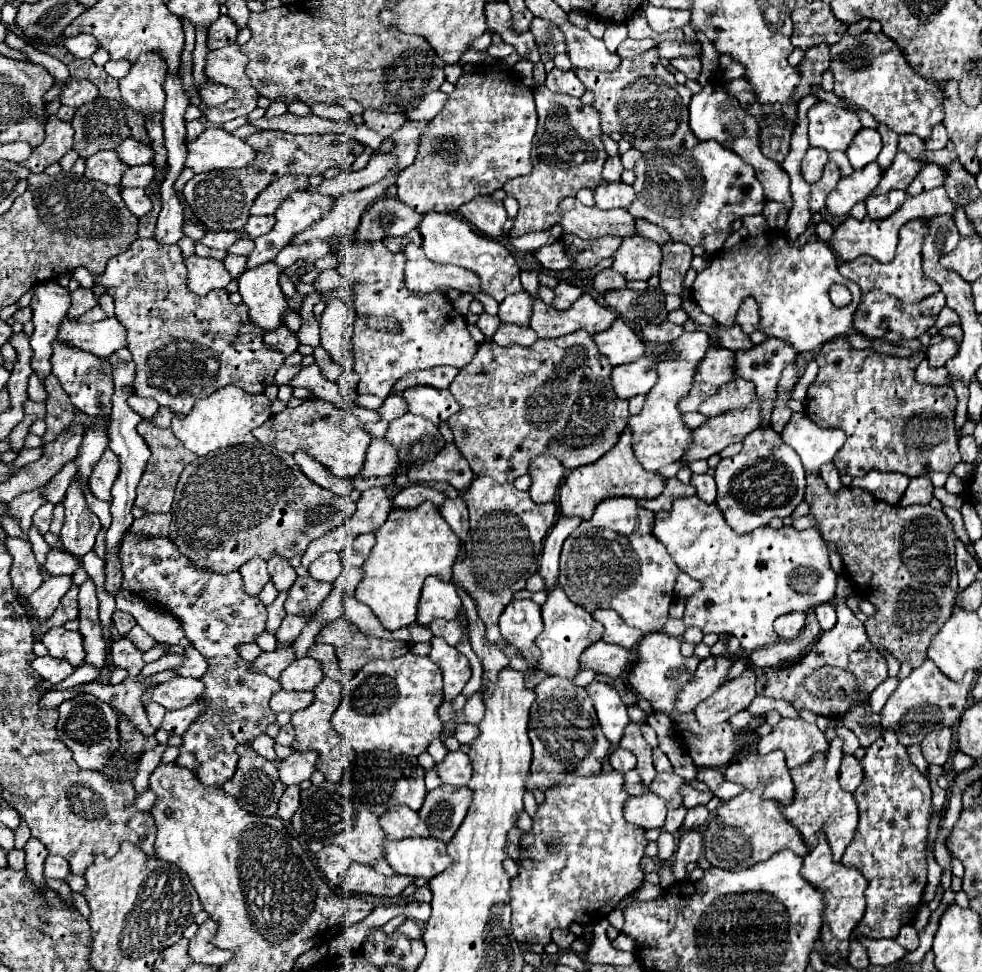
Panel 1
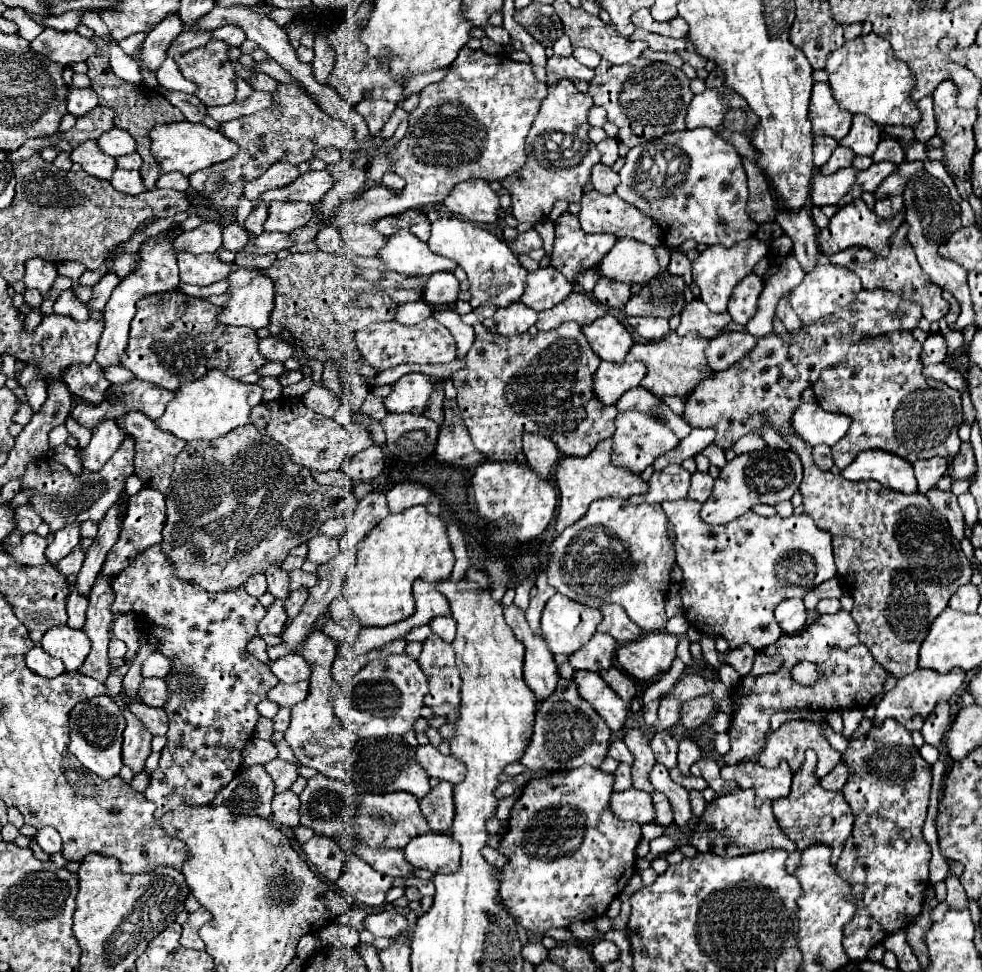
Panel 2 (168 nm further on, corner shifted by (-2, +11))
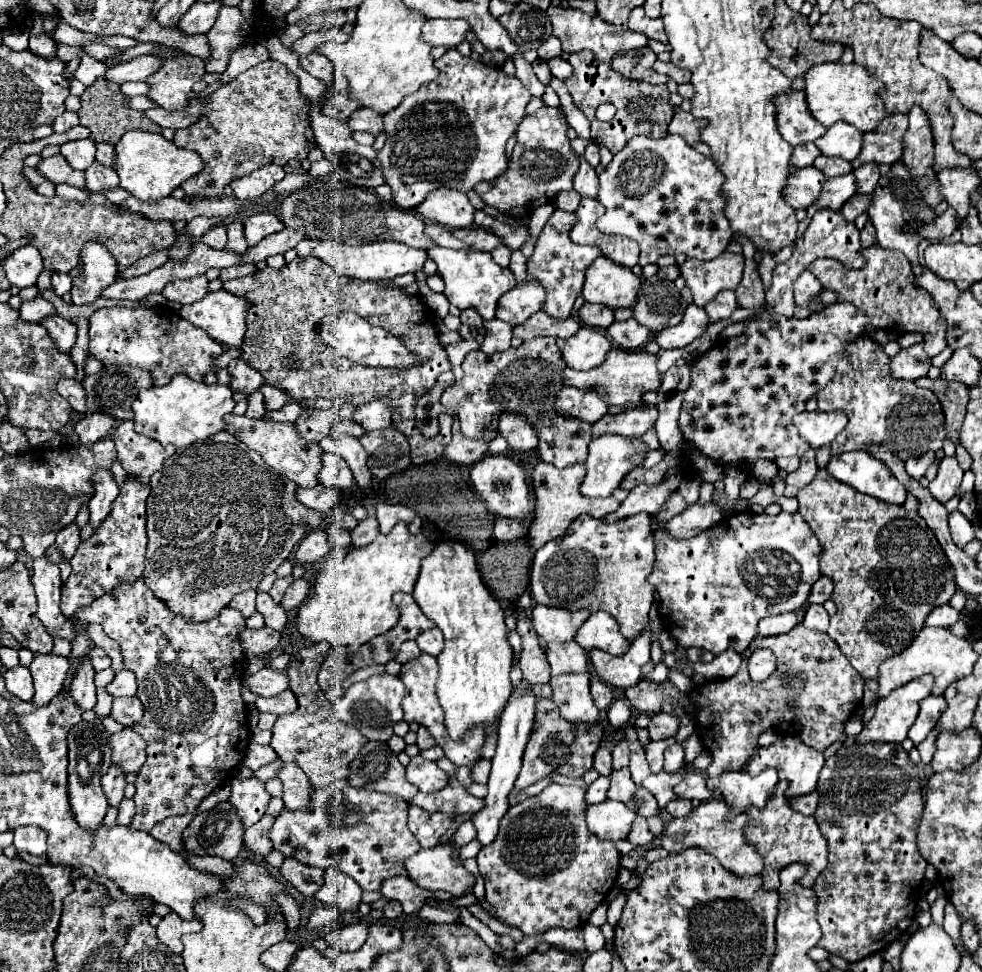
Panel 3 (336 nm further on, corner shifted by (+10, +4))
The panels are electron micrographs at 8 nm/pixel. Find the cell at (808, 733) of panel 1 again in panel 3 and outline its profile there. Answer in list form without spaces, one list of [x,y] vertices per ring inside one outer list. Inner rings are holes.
[[[780,738],[778,742],[770,744],[770,746],[760,746],[758,752],[752,756],[752,760],[748,762],[746,766],[746,772],[748,774],[758,774],[762,772],[764,768],[776,768],[778,770],[778,776],[780,778],[786,778],[790,782],[788,790],[786,790],[786,796],[788,798],[796,798],[796,796],[802,796],[802,794],[808,794],[816,788],[816,782],[818,782],[818,774],[824,766],[824,754],[806,746],[802,740],[796,740],[796,738]]]

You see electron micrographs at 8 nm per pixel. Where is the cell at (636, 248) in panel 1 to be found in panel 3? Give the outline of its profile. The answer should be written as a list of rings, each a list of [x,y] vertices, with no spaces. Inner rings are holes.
[[[600,256],[586,272],[582,296],[586,302],[610,308],[632,308],[640,282],[640,276],[636,276],[630,268],[622,268],[620,264]]]

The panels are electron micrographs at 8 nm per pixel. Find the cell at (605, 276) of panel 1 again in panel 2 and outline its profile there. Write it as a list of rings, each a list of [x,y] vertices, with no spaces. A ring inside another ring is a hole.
[[[604,277],[596,283],[594,291],[592,291],[594,299],[606,307],[616,307],[622,309],[626,305],[626,301],[630,299],[630,287],[622,285],[618,281],[606,281]]]

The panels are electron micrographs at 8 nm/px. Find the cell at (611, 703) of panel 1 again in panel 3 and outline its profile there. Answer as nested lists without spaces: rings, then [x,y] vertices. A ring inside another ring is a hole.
[[[562,674],[562,676],[554,676],[550,680],[552,686],[552,700],[556,702],[556,706],[560,708],[562,718],[574,722],[574,724],[596,724],[600,710],[596,708],[596,704],[592,702],[590,696],[590,674]]]

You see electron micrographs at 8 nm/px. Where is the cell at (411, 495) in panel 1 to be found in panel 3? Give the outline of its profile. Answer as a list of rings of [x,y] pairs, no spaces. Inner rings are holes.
[[[380,504],[376,508],[376,516],[378,516],[378,522],[380,522],[380,532],[386,534],[392,530],[392,526],[400,520],[404,520],[408,524],[408,530],[412,534],[420,532],[420,526],[422,526],[422,518],[408,506],[402,506],[402,504]]]

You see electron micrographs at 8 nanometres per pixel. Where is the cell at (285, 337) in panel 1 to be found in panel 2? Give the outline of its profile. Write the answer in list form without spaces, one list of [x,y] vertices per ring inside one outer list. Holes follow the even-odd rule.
[[[266,337],[266,339],[260,339],[260,343],[258,343],[258,353],[260,353],[266,361],[284,363],[286,359],[292,357],[294,349],[290,349],[290,345],[286,345],[286,341],[274,341],[274,337]]]

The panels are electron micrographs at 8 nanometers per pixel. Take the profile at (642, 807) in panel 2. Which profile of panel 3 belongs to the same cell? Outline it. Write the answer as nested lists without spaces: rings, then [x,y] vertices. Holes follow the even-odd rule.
[[[606,800],[600,804],[592,804],[588,806],[588,812],[586,812],[588,830],[608,840],[626,838],[632,828],[634,818],[636,818],[636,812],[632,808],[626,808],[626,804],[618,800]]]

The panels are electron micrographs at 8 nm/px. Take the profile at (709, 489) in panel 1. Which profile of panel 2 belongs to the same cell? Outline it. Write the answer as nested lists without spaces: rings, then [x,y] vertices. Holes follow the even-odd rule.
[[[696,471],[692,475],[692,485],[690,485],[690,491],[688,491],[688,497],[686,499],[704,503],[710,497],[710,493],[712,493],[712,485],[714,485],[714,479],[708,473]]]

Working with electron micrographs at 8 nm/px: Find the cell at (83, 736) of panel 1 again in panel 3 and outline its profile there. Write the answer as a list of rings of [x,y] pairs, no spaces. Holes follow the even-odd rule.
[[[80,720],[74,728],[68,732],[68,794],[70,794],[70,808],[74,812],[74,818],[84,828],[94,830],[102,818],[106,816],[108,800],[102,792],[100,778],[108,772],[110,766],[110,742],[104,732],[104,726],[100,722],[86,722]]]

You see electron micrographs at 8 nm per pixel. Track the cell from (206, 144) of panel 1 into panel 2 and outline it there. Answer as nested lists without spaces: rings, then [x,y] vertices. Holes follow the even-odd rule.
[[[168,123],[168,125],[156,125],[150,129],[148,133],[150,137],[150,153],[156,159],[160,173],[172,173],[178,171],[186,177],[190,177],[192,173],[210,167],[214,163],[226,161],[230,157],[234,157],[234,153],[238,153],[238,145],[234,145],[234,141],[230,141],[228,137],[222,137],[222,133],[218,133],[216,129],[208,129],[202,123]]]

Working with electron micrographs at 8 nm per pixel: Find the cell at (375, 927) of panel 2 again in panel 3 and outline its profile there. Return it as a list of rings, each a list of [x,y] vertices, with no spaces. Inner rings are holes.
[[[364,920],[356,924],[348,924],[340,932],[326,934],[326,942],[338,952],[352,952],[366,942],[368,928],[370,928],[370,922],[364,922]]]

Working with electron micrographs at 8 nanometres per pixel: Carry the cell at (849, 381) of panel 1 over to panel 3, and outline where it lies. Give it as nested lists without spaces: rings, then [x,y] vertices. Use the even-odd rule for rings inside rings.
[[[868,336],[856,338],[846,348],[836,376],[816,394],[816,400],[820,412],[840,410],[848,416],[844,434],[838,434],[834,444],[830,444],[832,456],[850,450],[868,450],[872,444],[878,444],[888,446],[892,454],[906,460],[908,456],[922,456],[928,450],[940,450],[946,438],[944,412],[934,392],[918,388],[908,380],[894,380],[884,346]]]

